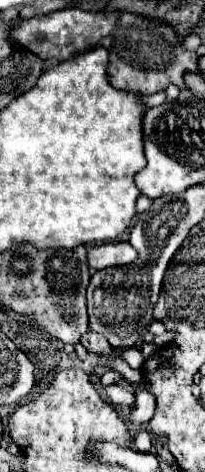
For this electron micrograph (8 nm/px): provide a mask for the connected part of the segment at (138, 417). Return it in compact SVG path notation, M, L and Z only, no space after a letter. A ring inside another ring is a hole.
M138 392L136 394L136 402L134 402L132 410L130 410L130 424L134 428L140 428L142 424L150 422L152 412L154 412L154 402L156 400L148 392Z

